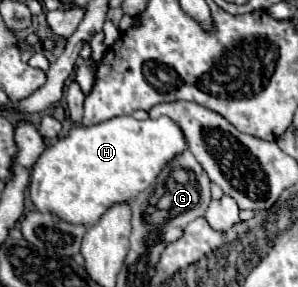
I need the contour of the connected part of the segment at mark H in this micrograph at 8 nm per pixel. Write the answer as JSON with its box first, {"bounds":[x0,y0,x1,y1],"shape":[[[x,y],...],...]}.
{"bounds":[30,117,186,227],"shape":[[[114,117],[92,127],[78,127],[40,155],[32,173],[30,199],[42,213],[54,213],[60,221],[90,227],[112,205],[134,201],[186,149],[184,133],[170,117],[146,121]]]}

